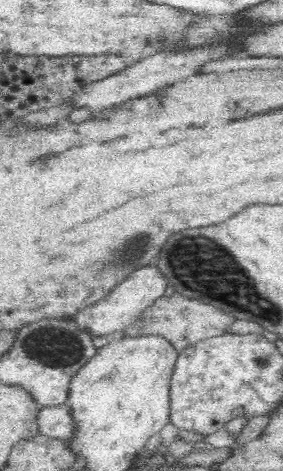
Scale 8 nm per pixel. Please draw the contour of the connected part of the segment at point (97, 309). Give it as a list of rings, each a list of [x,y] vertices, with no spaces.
[[[143,266],[143,268],[135,270],[125,282],[117,284],[107,298],[101,298],[93,306],[81,310],[75,316],[77,326],[81,326],[81,330],[89,330],[93,336],[105,336],[105,334],[113,334],[113,332],[123,333],[124,329],[131,326],[133,320],[140,315],[139,312],[149,308],[165,294],[165,288],[167,288],[167,278],[161,274],[161,270],[157,266]]]

